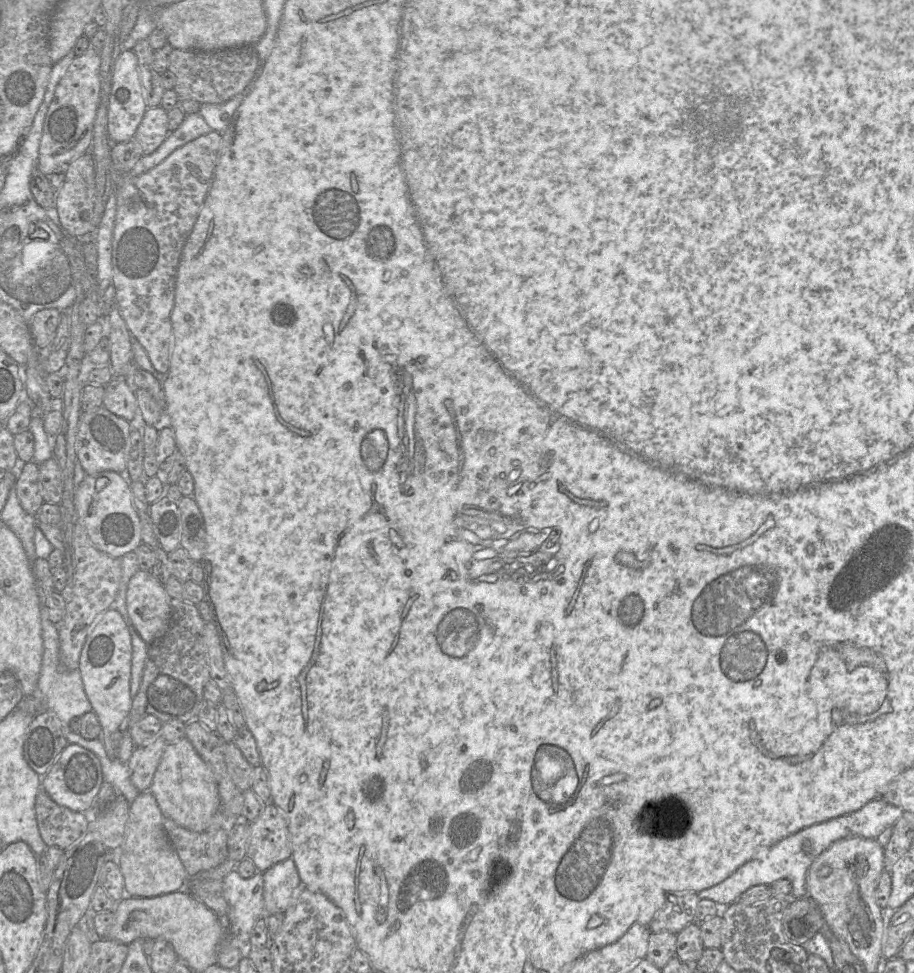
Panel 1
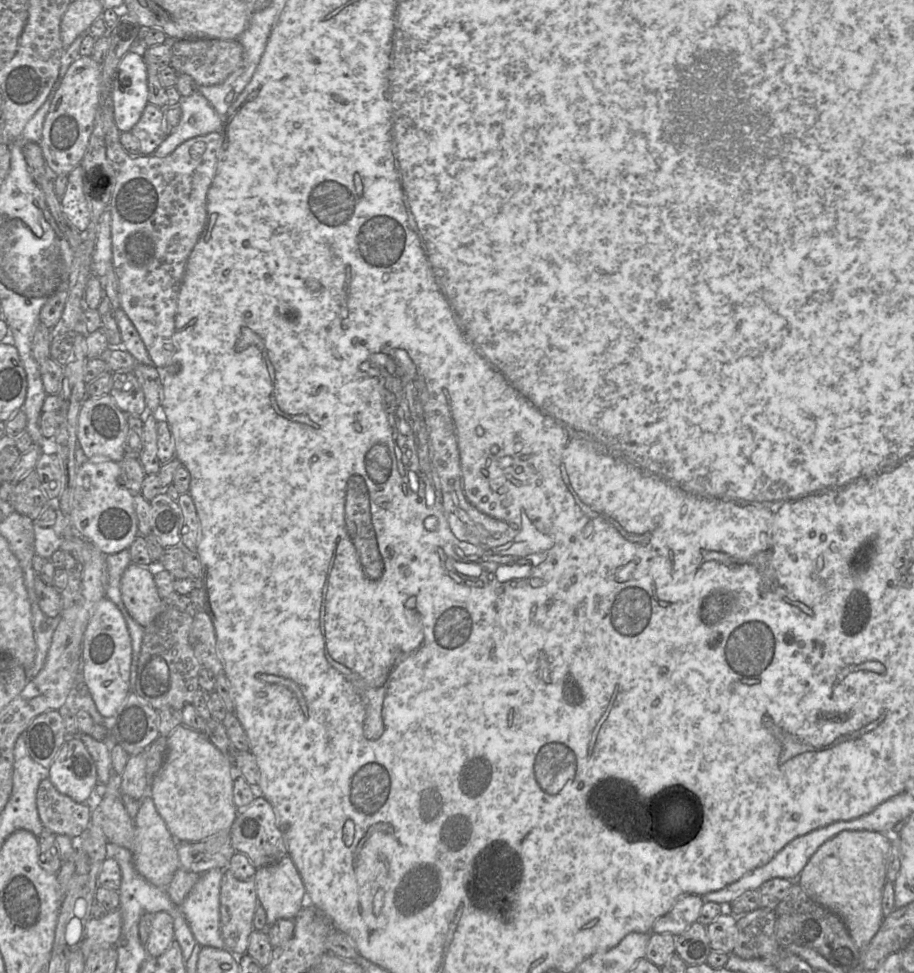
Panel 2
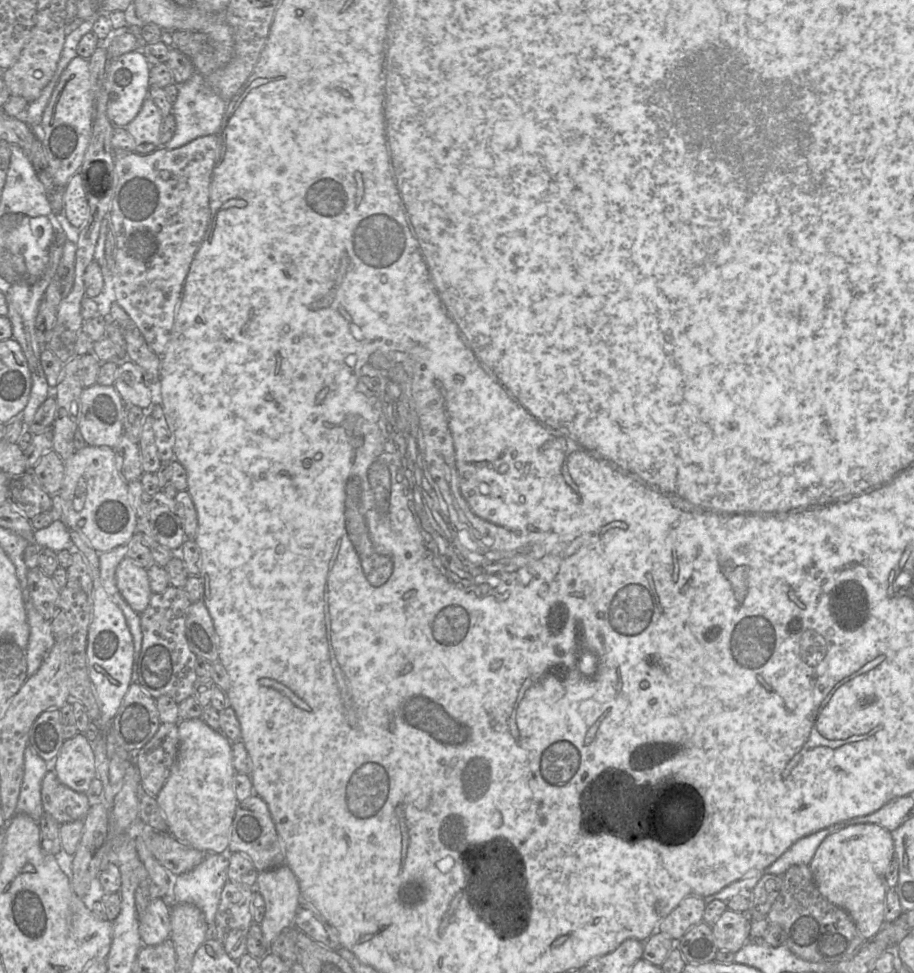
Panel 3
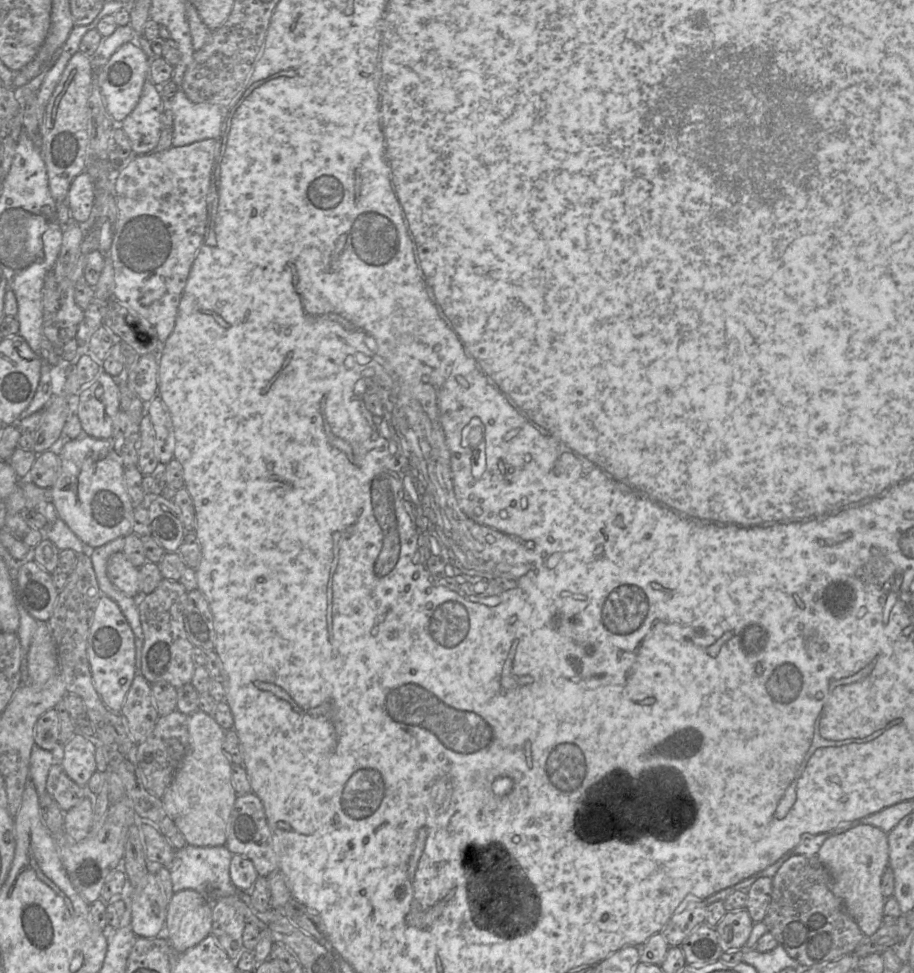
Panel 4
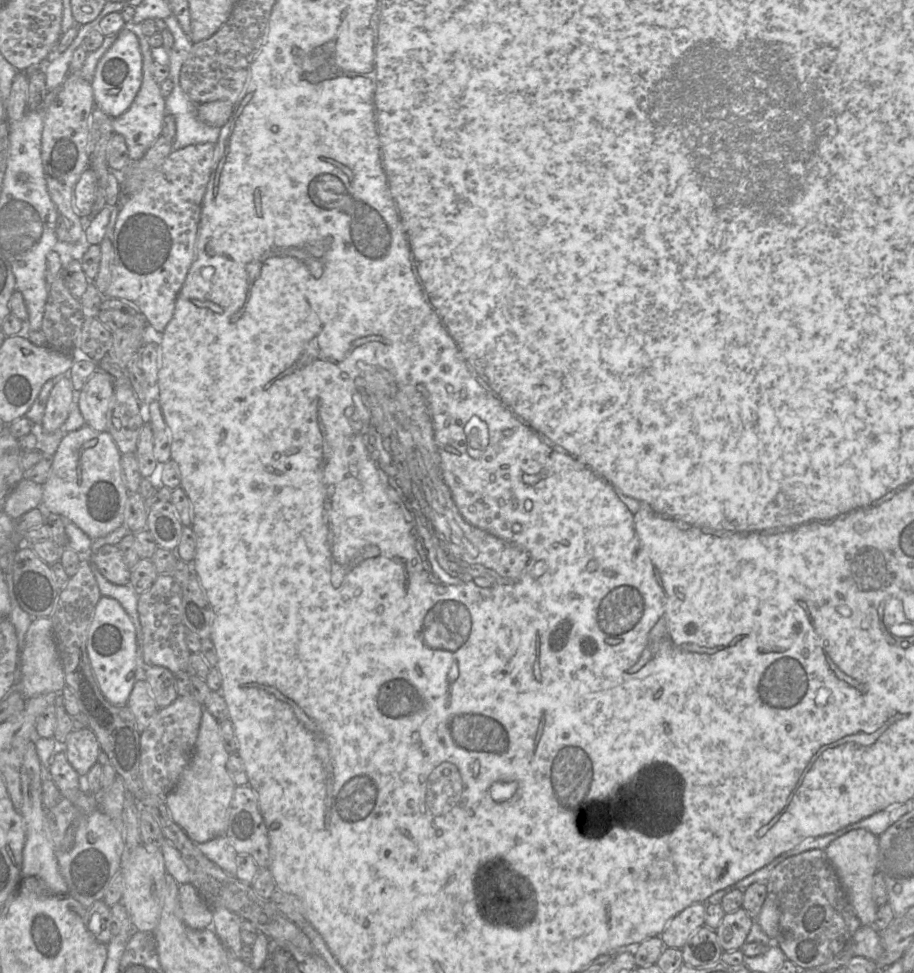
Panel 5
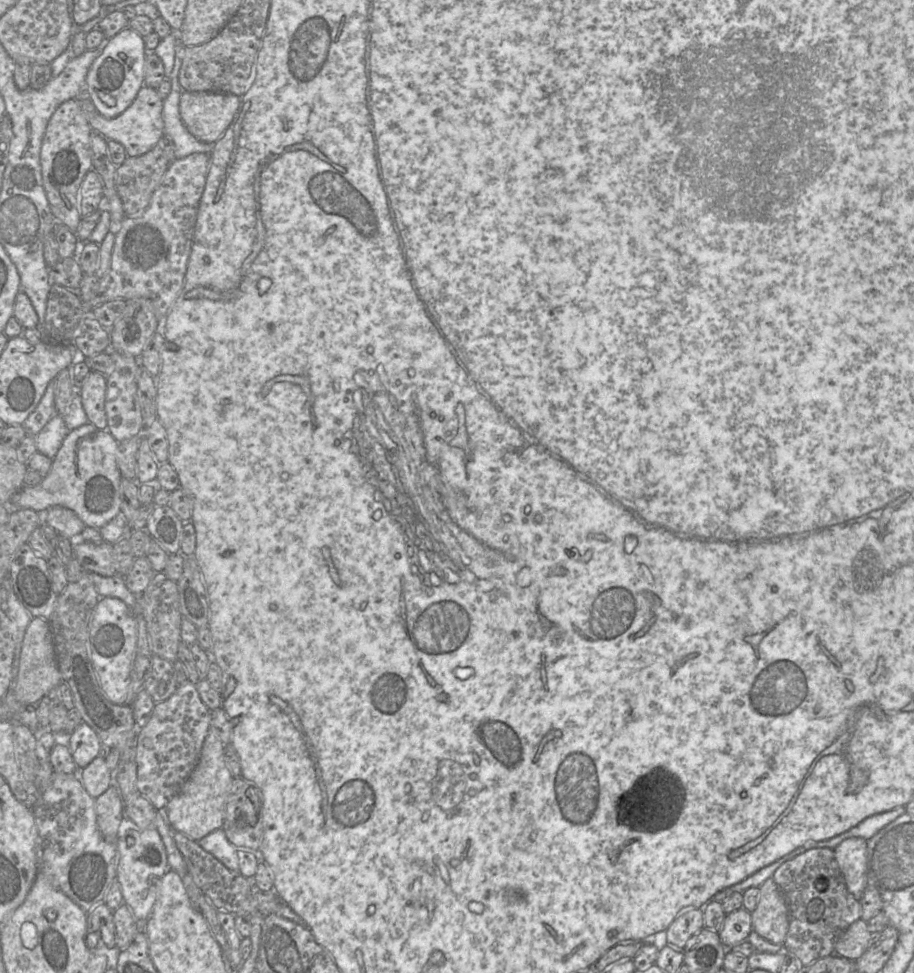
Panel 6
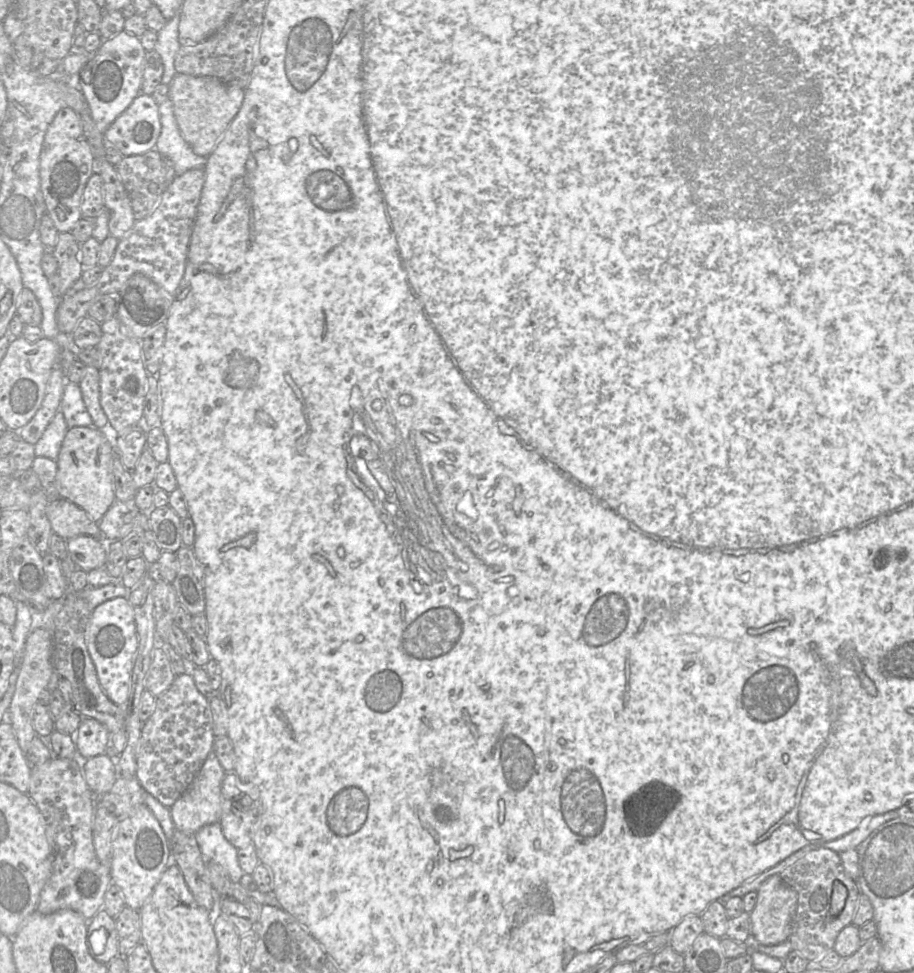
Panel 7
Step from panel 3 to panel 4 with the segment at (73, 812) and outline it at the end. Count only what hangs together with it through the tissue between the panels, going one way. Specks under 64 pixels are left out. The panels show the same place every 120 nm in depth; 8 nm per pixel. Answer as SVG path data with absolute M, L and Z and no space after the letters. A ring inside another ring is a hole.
M61 763L51 766L46 781L46 791L63 812L67 812L86 798L85 787L81 787L71 780Z

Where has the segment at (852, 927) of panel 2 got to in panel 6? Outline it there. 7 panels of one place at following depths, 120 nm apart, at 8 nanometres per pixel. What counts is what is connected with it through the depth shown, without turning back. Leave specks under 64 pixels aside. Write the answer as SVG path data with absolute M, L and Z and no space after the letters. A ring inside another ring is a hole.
M860 837L843 840L834 850L848 891L861 900L867 883L867 841Z

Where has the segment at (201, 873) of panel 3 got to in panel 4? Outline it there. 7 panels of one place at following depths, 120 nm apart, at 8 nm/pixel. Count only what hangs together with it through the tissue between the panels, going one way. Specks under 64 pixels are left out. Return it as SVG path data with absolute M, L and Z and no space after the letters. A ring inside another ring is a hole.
M187 844L183 848L175 850L174 858L167 867L173 892L191 889L203 895L211 904L221 898L234 895L239 889L233 885L230 879L229 870L232 856L233 854L225 845L197 847Z

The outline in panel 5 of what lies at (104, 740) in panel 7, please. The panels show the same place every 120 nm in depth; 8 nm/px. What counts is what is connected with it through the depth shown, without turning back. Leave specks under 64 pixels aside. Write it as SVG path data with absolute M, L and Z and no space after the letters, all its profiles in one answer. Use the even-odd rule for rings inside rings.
M89 728L72 731L66 740L66 756L80 777L85 777L98 761L101 748L94 732Z

